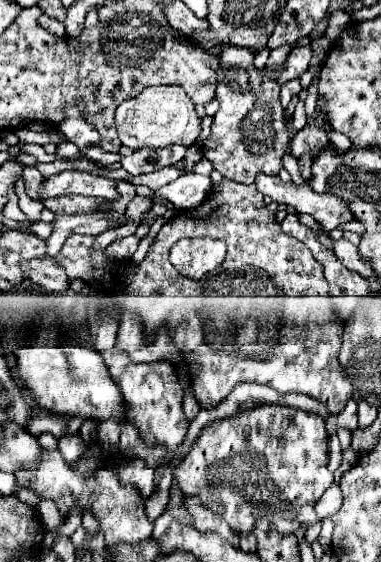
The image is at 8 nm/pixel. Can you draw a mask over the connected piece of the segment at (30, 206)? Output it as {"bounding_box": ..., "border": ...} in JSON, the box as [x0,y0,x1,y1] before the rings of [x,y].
{"bounding_box":[16,180,44,222],"border":[[[20,180],[20,182],[16,184],[16,194],[18,194],[18,198],[20,198],[20,210],[22,210],[30,220],[38,222],[38,220],[40,220],[40,214],[42,214],[42,210],[44,210],[44,204],[42,204],[42,202],[34,202],[32,198],[26,196],[26,192],[24,192],[24,180]]]}

